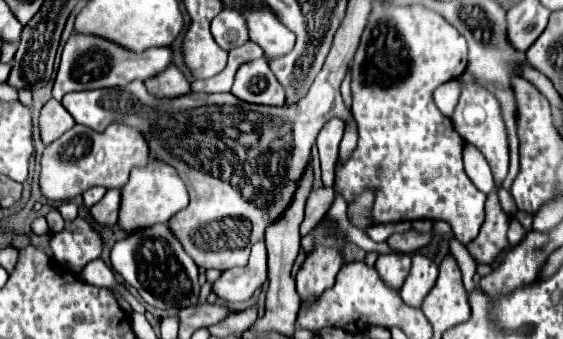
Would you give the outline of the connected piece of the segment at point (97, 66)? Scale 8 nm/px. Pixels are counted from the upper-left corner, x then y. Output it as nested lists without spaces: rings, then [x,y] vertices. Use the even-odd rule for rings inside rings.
[[[71,34],[67,40],[61,64],[57,70],[55,86],[53,86],[53,98],[61,100],[67,92],[77,90],[95,90],[95,88],[109,88],[109,86],[125,86],[133,80],[147,80],[163,72],[173,64],[173,50],[171,48],[149,48],[145,52],[131,52],[115,42],[109,42],[101,36],[93,34]]]

